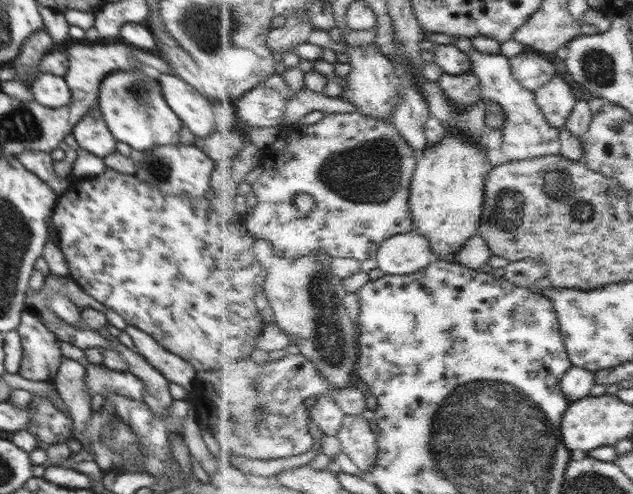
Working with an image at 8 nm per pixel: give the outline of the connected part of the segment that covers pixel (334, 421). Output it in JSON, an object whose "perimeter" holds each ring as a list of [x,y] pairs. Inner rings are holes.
{"perimeter":[[[317,396],[316,404],[311,408],[315,423],[329,436],[337,436],[345,424],[347,413],[333,396]]]}

